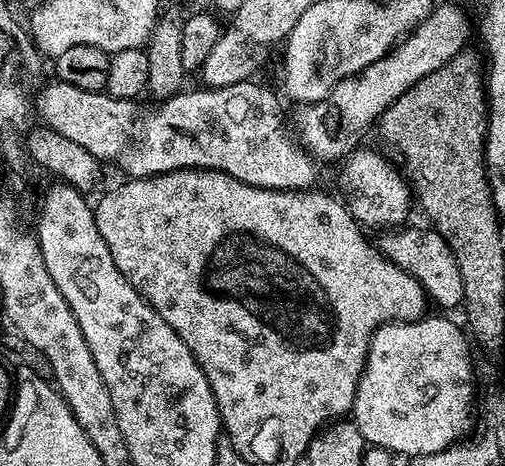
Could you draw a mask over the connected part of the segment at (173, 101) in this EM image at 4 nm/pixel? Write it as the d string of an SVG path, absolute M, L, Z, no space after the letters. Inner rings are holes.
M51 81L52 83L48 83L44 88L40 91L40 115L42 118L43 126L48 127L54 133L62 133L62 137L67 137L69 141L74 141L78 145L82 145L82 149L86 149L90 152L91 155L95 157L95 159L103 161L105 164L108 163L117 163L118 166L121 167L122 170L125 171L125 176L131 177L133 179L146 179L150 175L164 175L167 171L191 171L193 169L203 169L206 171L221 171L222 173L226 173L230 177L234 177L238 181L242 181L243 183L249 183L250 185L254 185L255 187L265 187L266 189L274 189L275 191L302 191L313 186L312 183L316 179L316 167L318 167L317 160L313 159L311 155L308 154L307 151L304 150L303 147L300 146L295 134L291 130L288 131L284 128L284 115L280 112L280 103L276 100L276 95L271 91L268 87L259 87L256 84L256 81L249 81L246 83L235 83L234 85L226 85L225 87L209 87L207 89L199 89L200 91L188 91L189 89L181 90L179 93L175 95L171 95L170 98L157 102L156 107L152 107L149 111L136 111L136 103L131 99L116 99L113 95L109 95L104 91L87 91L86 89L78 89L78 85L70 85L69 83L62 83L59 81Z

